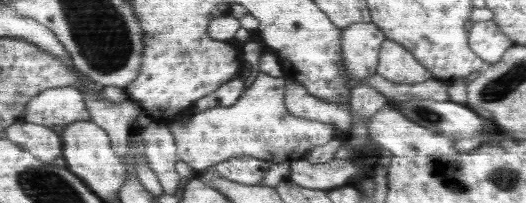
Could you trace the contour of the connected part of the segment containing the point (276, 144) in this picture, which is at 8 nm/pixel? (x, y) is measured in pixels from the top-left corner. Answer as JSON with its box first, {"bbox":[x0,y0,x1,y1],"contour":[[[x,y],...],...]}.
{"bbox":[167,72,335,174],"contour":[[[259,72],[253,84],[229,107],[192,112],[191,121],[183,125],[171,121],[167,127],[177,141],[178,161],[187,162],[198,174],[235,157],[250,156],[270,163],[287,163],[305,159],[311,148],[333,139],[335,128],[321,121],[295,117],[288,106],[286,77]]]}

